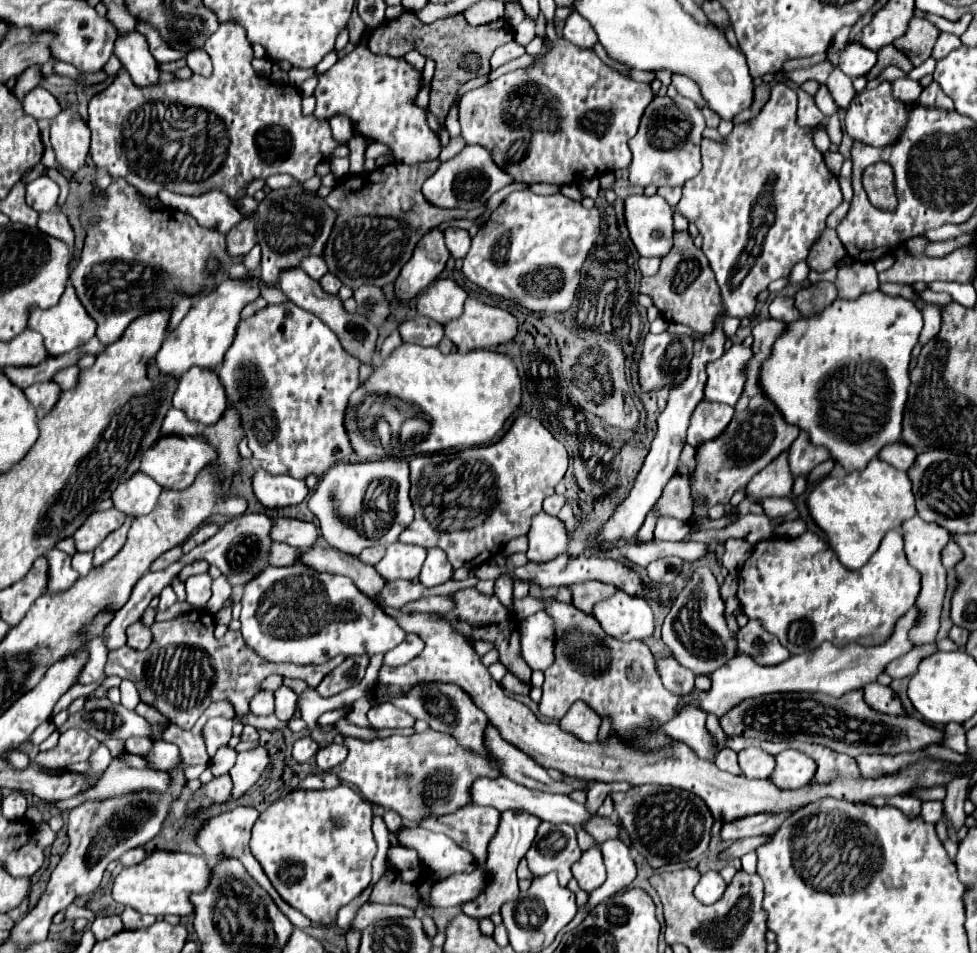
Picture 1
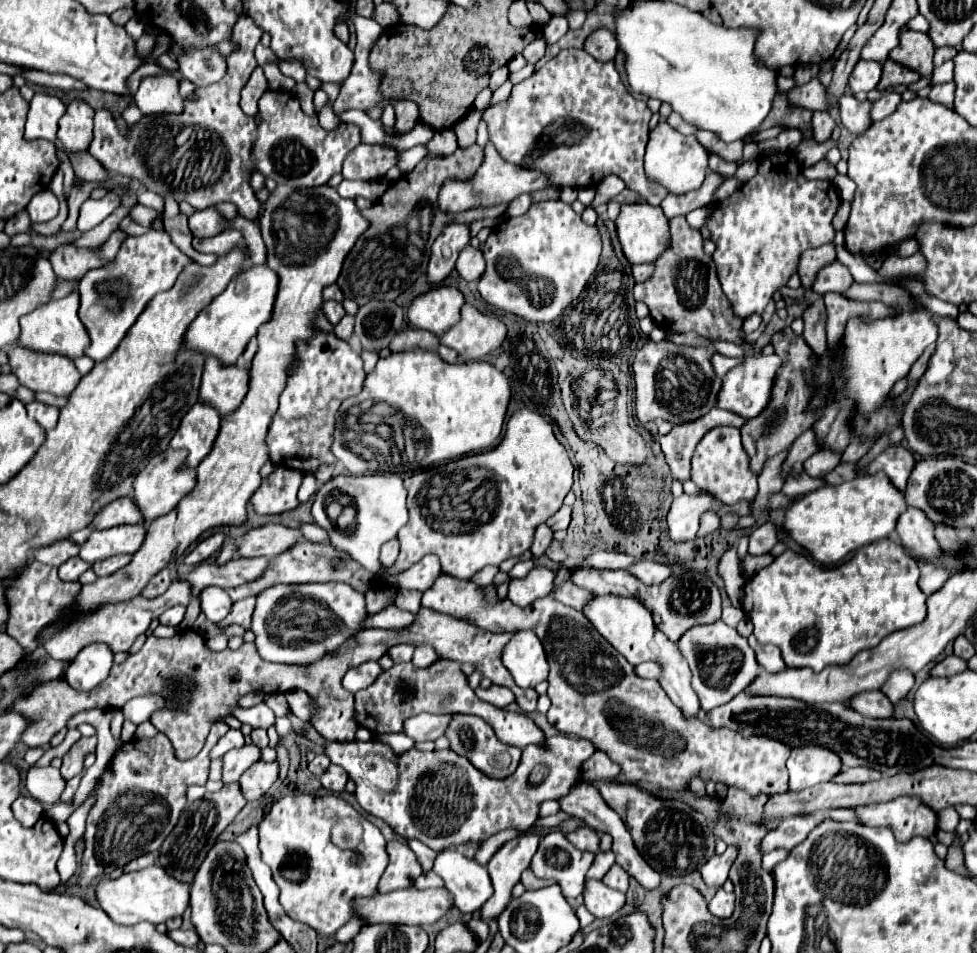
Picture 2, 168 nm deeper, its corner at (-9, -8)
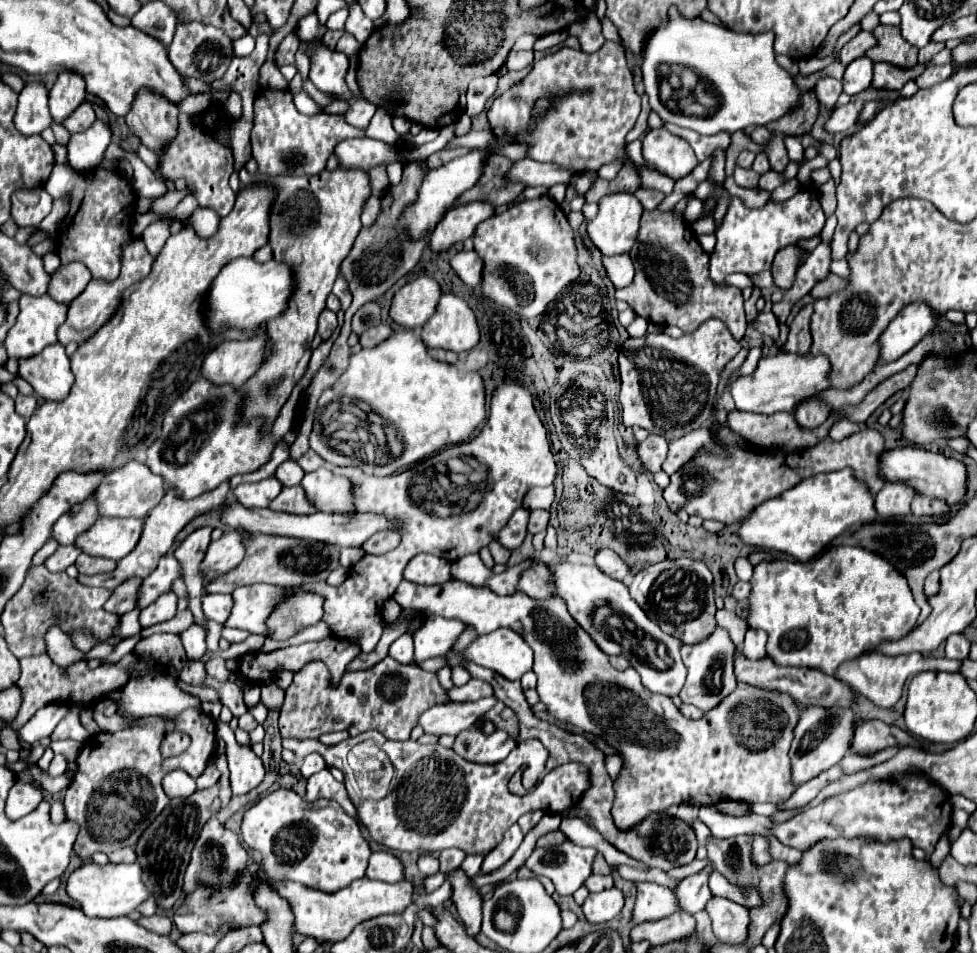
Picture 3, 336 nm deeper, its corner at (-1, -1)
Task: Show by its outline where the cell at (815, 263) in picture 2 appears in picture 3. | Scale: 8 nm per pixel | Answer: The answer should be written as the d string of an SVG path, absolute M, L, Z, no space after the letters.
M787 246L781 248L775 254L773 266L771 266L771 274L775 280L777 288L791 288L793 280L795 280L795 272L797 272L797 256L801 256L801 250L797 246Z

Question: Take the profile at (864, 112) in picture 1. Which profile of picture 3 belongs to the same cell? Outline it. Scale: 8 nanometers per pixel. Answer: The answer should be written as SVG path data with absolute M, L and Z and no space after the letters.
M829 76L819 78L815 82L815 86L813 86L813 92L821 100L821 104L835 104L837 102L837 96L841 94L841 90L843 90L841 82L835 80L835 78L829 78Z

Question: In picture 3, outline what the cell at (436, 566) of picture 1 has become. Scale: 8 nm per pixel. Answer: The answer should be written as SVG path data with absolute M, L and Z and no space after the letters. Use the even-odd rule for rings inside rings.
M403 580L393 598L401 608L415 608L425 616L433 614L471 624L477 634L489 634L507 626L525 638L535 652L533 672L537 674L537 694L547 706L547 712L585 732L603 736L623 754L623 770L615 782L615 804L611 810L613 822L621 832L633 830L647 816L673 804L715 806L721 800L781 804L797 790L797 784L791 780L789 748L801 708L785 692L739 684L733 694L723 698L703 718L689 720L681 716L669 696L645 690L635 668L623 672L615 670L609 664L609 656L603 654L589 634L565 612L561 600L533 600L521 596L521 592L493 596L493 592L485 592L485 588L455 580L437 586L421 586ZM725 728L731 750L727 750L727 738L723 738ZM779 740L781 760L777 766L767 764L765 770L719 770L735 764L733 754L743 756L745 752L767 750L767 758L771 758L773 750L769 748Z

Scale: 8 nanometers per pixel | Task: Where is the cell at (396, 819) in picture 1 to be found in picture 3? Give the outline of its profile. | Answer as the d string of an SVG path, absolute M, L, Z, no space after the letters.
M421 856L417 864L419 864L419 870L421 870L423 874L427 874L427 876L437 874L439 864L437 864L437 858L433 858L433 856Z

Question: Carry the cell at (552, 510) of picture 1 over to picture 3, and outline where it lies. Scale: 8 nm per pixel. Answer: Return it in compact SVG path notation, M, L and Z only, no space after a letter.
M533 510L529 516L529 524L527 524L527 532L529 534L537 534L543 532L549 524L549 510Z

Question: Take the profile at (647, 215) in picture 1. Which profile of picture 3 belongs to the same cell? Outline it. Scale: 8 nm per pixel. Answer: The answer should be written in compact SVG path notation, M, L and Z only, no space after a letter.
M607 194L599 200L599 212L587 222L587 236L603 256L629 252L637 238L641 204L633 194Z

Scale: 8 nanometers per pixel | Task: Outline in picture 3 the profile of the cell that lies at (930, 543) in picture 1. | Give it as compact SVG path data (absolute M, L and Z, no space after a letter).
M885 484L875 498L875 510L881 518L911 514L913 496L915 490L907 484Z

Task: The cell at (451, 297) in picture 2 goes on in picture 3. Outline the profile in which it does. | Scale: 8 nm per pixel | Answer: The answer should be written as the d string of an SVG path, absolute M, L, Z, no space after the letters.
M421 276L395 292L389 316L395 324L421 332L423 324L429 320L429 316L433 316L439 296L439 284L433 278Z

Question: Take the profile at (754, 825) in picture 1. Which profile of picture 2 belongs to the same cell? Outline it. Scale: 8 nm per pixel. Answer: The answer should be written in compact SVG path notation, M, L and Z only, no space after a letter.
M731 845L727 847L725 853L721 855L713 855L705 867L701 867L701 875L705 879L707 885L715 885L715 887L721 887L725 881L727 881L727 875L729 875L729 869L733 865L733 861L737 859L737 847Z

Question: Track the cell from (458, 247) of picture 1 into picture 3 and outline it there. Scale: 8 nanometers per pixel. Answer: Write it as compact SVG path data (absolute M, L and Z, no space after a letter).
M457 252L451 260L453 270L457 272L457 276L471 288L481 284L481 270L483 270L483 260L477 256L477 252Z

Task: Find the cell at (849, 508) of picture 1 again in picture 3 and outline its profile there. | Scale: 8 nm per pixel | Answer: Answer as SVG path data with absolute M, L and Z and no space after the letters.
M827 472L821 476L811 476L791 490L765 500L745 518L741 518L737 536L745 546L777 550L793 556L799 562L815 558L833 538L849 530L851 526L861 526L875 520L873 496L849 476L849 472Z

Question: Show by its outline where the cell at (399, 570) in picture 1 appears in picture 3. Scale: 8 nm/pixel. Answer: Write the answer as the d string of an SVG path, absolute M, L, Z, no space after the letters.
M417 554L403 572L405 580L415 584L443 584L451 578L449 562L429 554Z

